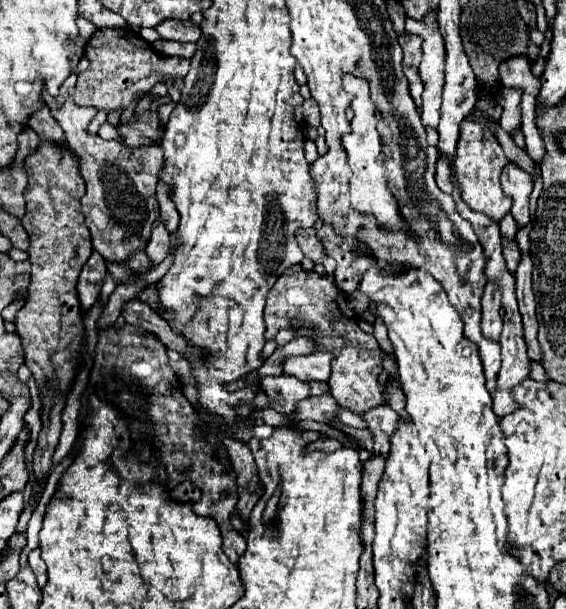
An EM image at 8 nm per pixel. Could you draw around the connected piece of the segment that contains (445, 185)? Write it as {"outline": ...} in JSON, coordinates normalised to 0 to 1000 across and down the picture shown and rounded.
{"outline":[[[777,253],[774,266],[770,266],[770,302],[788,319],[799,319],[799,312],[802,312],[795,289],[799,289],[799,282],[795,282],[795,263],[784,253]]]}

